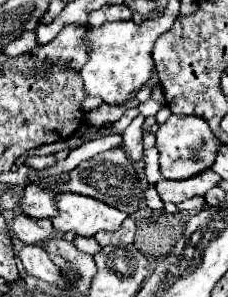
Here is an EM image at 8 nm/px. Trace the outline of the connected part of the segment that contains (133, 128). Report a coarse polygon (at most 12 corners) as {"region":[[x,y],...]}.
{"region":[[139,113],[123,133],[123,149],[133,163],[143,157]]}

